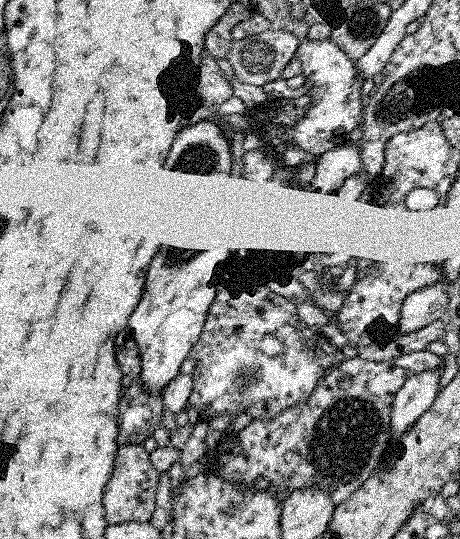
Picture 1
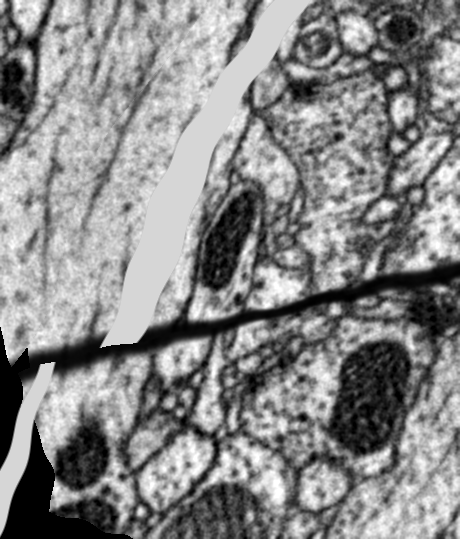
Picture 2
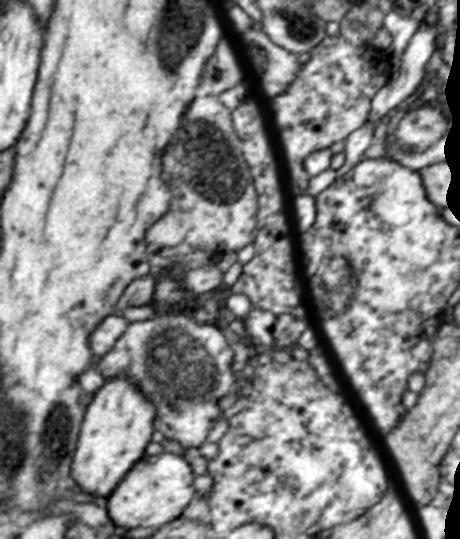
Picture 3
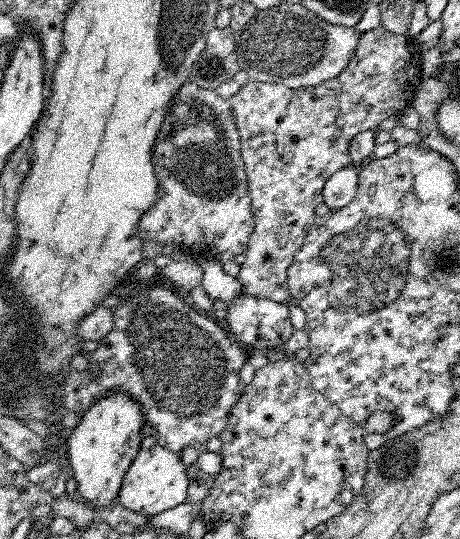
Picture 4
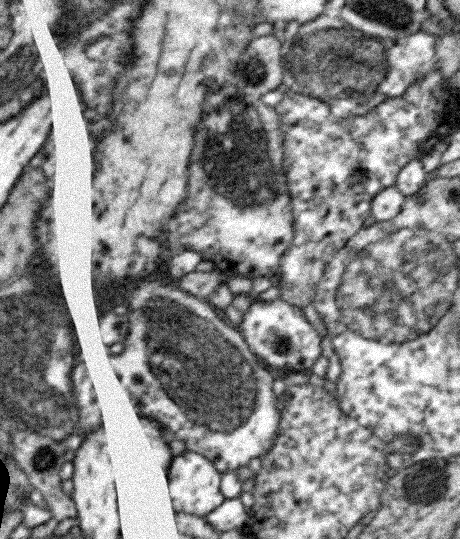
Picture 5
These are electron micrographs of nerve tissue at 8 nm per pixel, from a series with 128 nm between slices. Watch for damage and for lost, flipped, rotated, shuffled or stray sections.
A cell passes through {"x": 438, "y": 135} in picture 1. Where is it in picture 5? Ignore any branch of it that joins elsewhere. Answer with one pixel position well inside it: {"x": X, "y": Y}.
{"x": 424, "y": 307}

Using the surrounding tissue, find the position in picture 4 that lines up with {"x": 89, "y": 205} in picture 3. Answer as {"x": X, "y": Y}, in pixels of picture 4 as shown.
{"x": 91, "y": 196}

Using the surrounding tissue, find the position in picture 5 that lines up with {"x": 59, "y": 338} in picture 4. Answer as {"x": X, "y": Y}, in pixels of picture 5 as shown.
{"x": 68, "y": 346}

